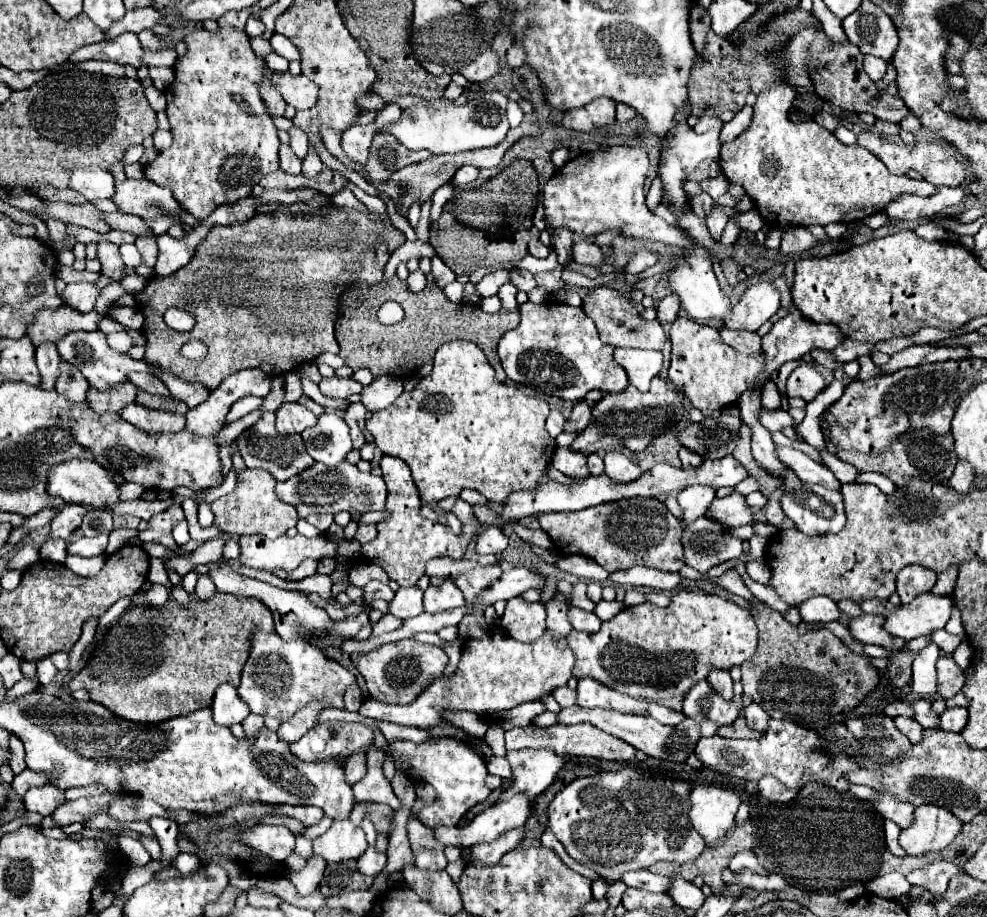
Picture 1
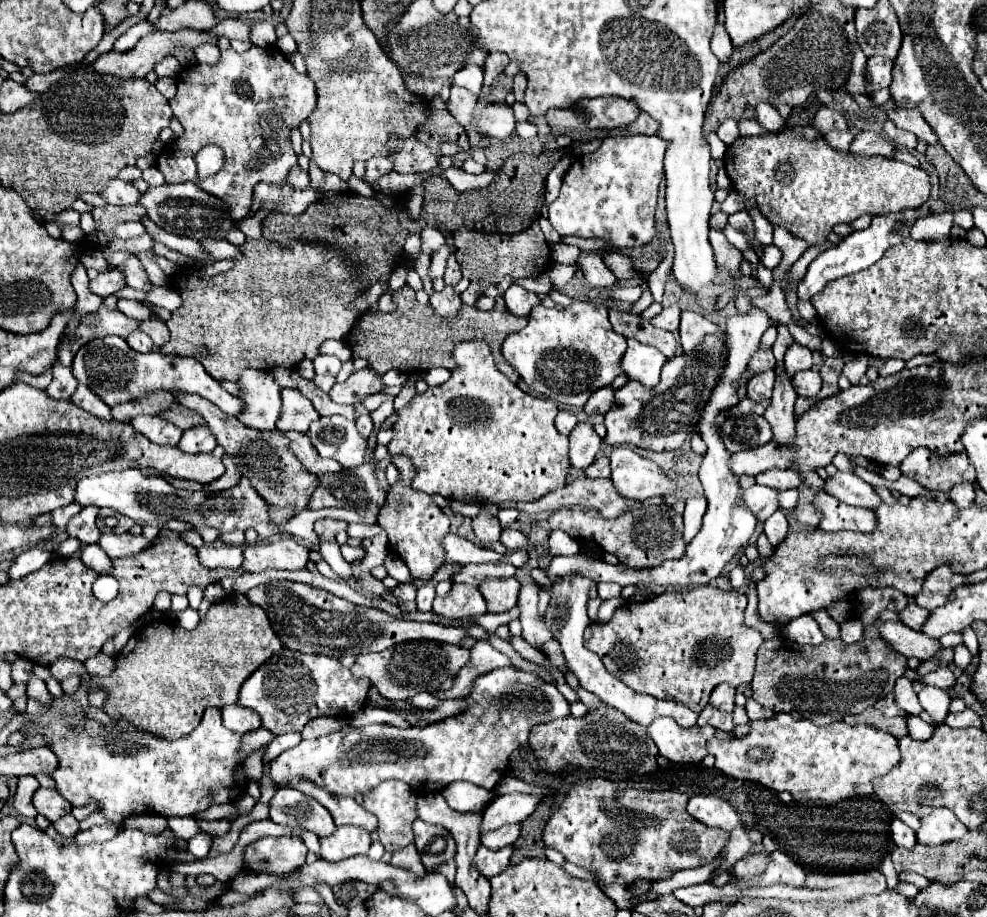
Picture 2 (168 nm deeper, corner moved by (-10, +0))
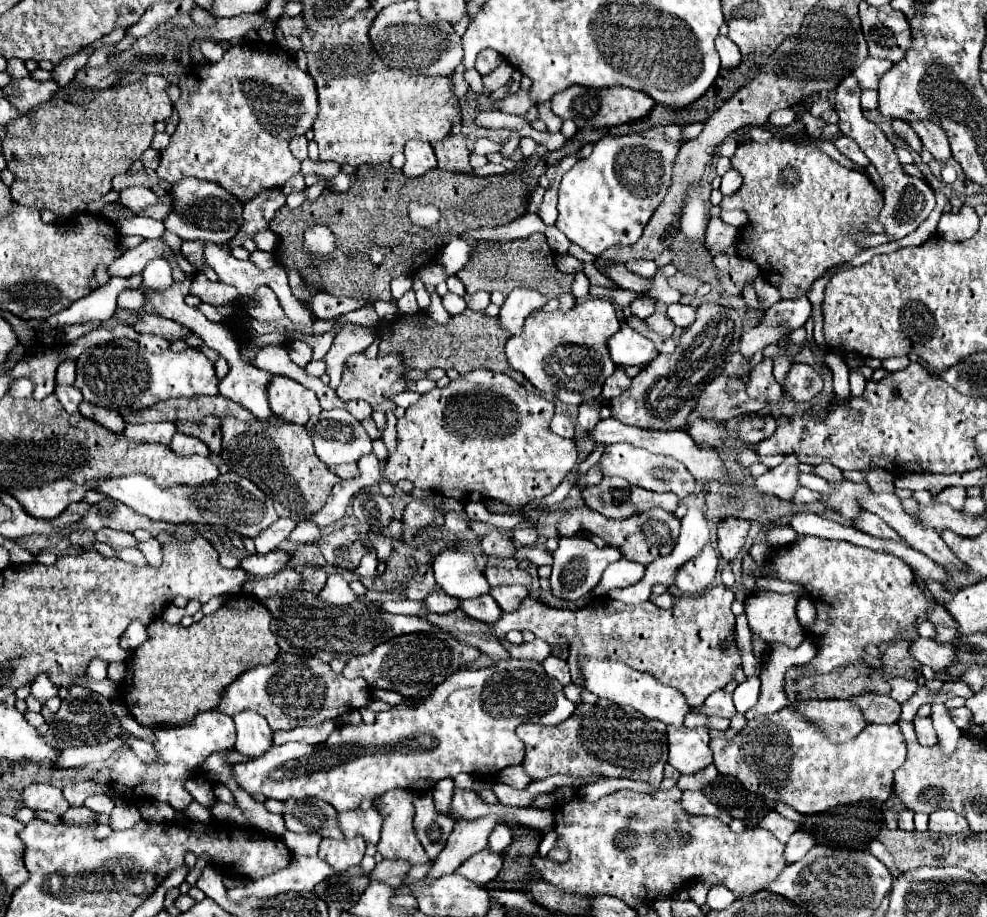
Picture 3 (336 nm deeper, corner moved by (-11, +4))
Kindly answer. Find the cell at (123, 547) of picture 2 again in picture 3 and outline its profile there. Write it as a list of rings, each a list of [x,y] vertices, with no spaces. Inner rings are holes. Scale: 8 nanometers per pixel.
[[[151,538],[147,542],[139,542],[137,548],[145,554],[147,562],[153,566],[161,566],[161,544],[157,542],[157,538]]]

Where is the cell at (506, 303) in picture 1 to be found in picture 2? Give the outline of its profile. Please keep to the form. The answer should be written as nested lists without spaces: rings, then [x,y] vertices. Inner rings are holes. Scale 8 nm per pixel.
[[[514,284],[514,286],[510,286],[510,288],[506,290],[504,302],[506,302],[506,308],[508,308],[512,314],[516,314],[516,316],[528,316],[530,310],[540,304],[540,300],[538,300],[536,294],[524,290],[524,288],[518,286],[518,284]]]

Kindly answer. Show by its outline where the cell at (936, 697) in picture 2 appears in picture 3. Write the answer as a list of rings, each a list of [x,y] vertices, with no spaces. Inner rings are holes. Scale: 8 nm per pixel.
[[[933,704],[931,720],[933,720],[933,726],[937,730],[937,740],[939,740],[937,744],[939,744],[939,748],[943,750],[943,754],[953,754],[963,732],[947,716],[945,704]]]

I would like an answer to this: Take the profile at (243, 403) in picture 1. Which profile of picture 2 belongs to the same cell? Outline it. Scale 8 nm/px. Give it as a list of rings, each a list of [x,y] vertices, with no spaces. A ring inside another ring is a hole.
[[[106,336],[90,340],[86,346],[82,346],[72,362],[72,370],[78,382],[84,382],[90,386],[92,392],[96,392],[108,406],[116,406],[120,402],[138,400],[146,392],[152,390],[182,390],[190,394],[198,394],[212,404],[216,404],[222,412],[230,416],[238,416],[244,410],[244,402],[238,396],[228,394],[218,380],[206,374],[202,364],[196,358],[172,358],[160,352],[148,352],[140,354],[130,350],[126,340],[118,336]]]

